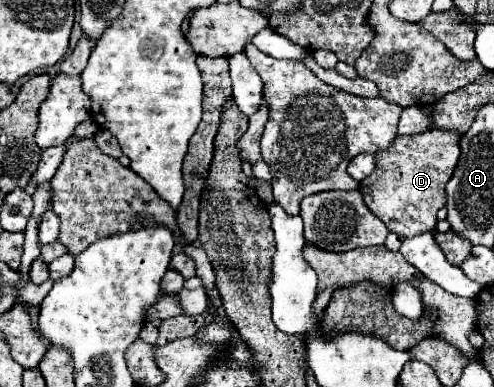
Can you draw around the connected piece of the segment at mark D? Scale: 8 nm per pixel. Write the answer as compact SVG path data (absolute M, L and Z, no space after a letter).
M429 127L419 135L395 137L387 151L375 153L375 171L359 183L365 205L387 225L389 231L401 237L415 237L425 231L433 231L437 225L437 211L445 207L445 185L453 175L457 159L461 155L459 131L443 131Z

